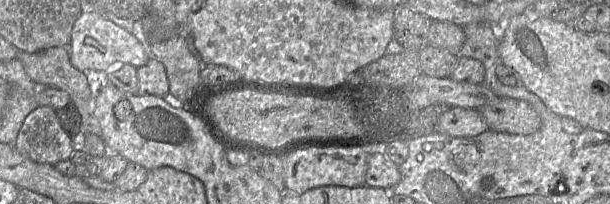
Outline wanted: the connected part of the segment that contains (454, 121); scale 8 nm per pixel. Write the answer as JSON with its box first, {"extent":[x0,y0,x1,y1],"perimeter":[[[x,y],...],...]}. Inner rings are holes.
{"extent":[435,107,487,137],"perimeter":[[[452,107],[440,115],[435,131],[451,137],[473,137],[487,130],[487,124],[477,109]]]}

